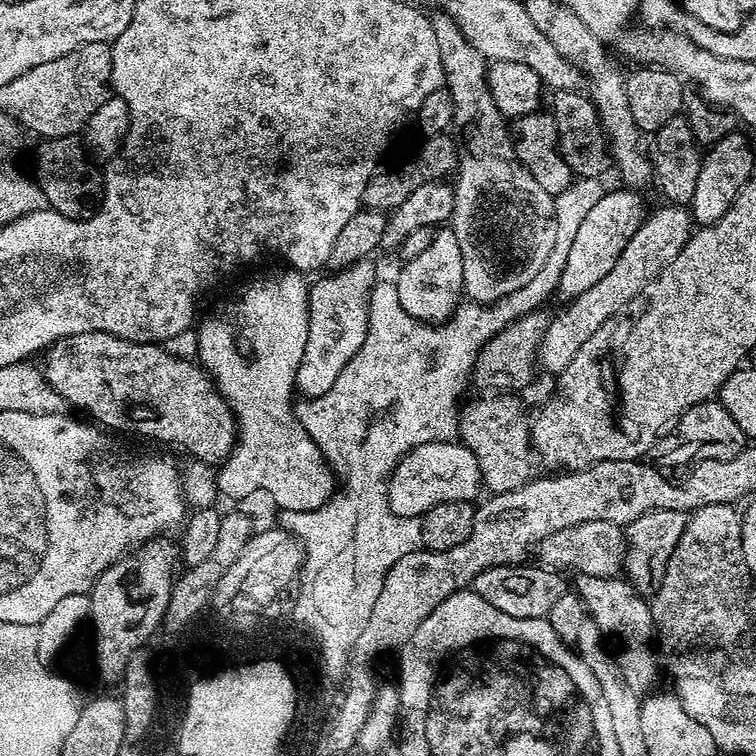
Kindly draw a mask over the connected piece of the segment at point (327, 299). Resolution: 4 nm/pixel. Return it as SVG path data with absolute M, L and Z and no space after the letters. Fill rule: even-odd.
M371 259L360 260L347 268L333 271L308 289L308 337L306 350L302 350L302 362L298 366L296 388L304 398L326 394L338 374L358 354L368 333L368 293L374 283Z

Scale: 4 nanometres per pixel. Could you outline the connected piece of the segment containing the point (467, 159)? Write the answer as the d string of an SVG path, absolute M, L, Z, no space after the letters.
M440 10L440 12L436 12L434 14L431 13L430 19L432 21L432 28L436 31L436 37L438 38L438 54L442 54L442 62L444 63L444 84L446 85L449 94L451 94L451 96L454 98L454 106L456 107L455 123L457 125L461 124L461 126L464 127L464 144L462 140L462 143L459 145L460 163L454 173L454 210L452 211L452 218L450 221L450 229L452 230L453 234L457 236L458 246L461 247L461 256L464 259L462 262L462 276L464 278L463 291L466 293L467 299L469 301L483 304L485 306L495 306L499 304L501 300L507 299L508 296L513 296L516 292L522 290L523 287L526 287L526 285L528 285L528 283L530 283L530 281L534 279L538 273L540 273L542 266L546 265L547 258L555 248L556 201L550 194L546 194L546 190L542 190L542 186L538 186L538 182L534 182L534 174L530 174L530 170L526 170L526 166L522 166L520 164L520 161L516 159L516 147L514 147L512 144L512 133L510 131L509 121L498 110L498 106L494 106L494 98L490 98L490 94L488 93L488 64L486 63L484 56L482 54L478 54L478 50L474 50L474 46L470 46L470 42L466 42L466 38L462 34L462 30L453 20L450 19L447 11Z

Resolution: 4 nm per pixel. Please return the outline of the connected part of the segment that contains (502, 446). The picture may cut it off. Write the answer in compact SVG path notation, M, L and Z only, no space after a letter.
M492 394L489 400L472 400L463 405L459 439L478 458L482 484L489 493L509 492L533 479L534 449L530 443L530 424L524 421L526 405L516 394Z

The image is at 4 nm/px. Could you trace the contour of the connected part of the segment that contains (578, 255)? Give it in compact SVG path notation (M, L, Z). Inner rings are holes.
M629 188L622 190L608 190L598 200L582 221L574 240L565 266L557 275L557 297L569 302L578 295L590 290L599 279L603 277L614 266L618 255L626 248L627 242L638 230L644 217L642 200L637 191Z

